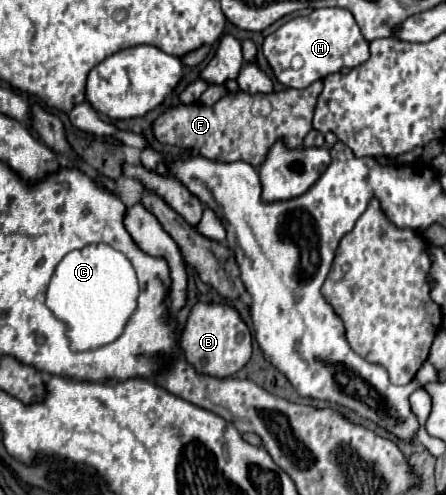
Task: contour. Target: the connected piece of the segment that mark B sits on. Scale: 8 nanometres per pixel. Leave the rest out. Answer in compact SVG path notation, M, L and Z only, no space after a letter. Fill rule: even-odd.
M196 303L182 331L180 347L186 361L192 363L198 373L228 377L248 363L252 355L252 335L234 307L226 303Z

